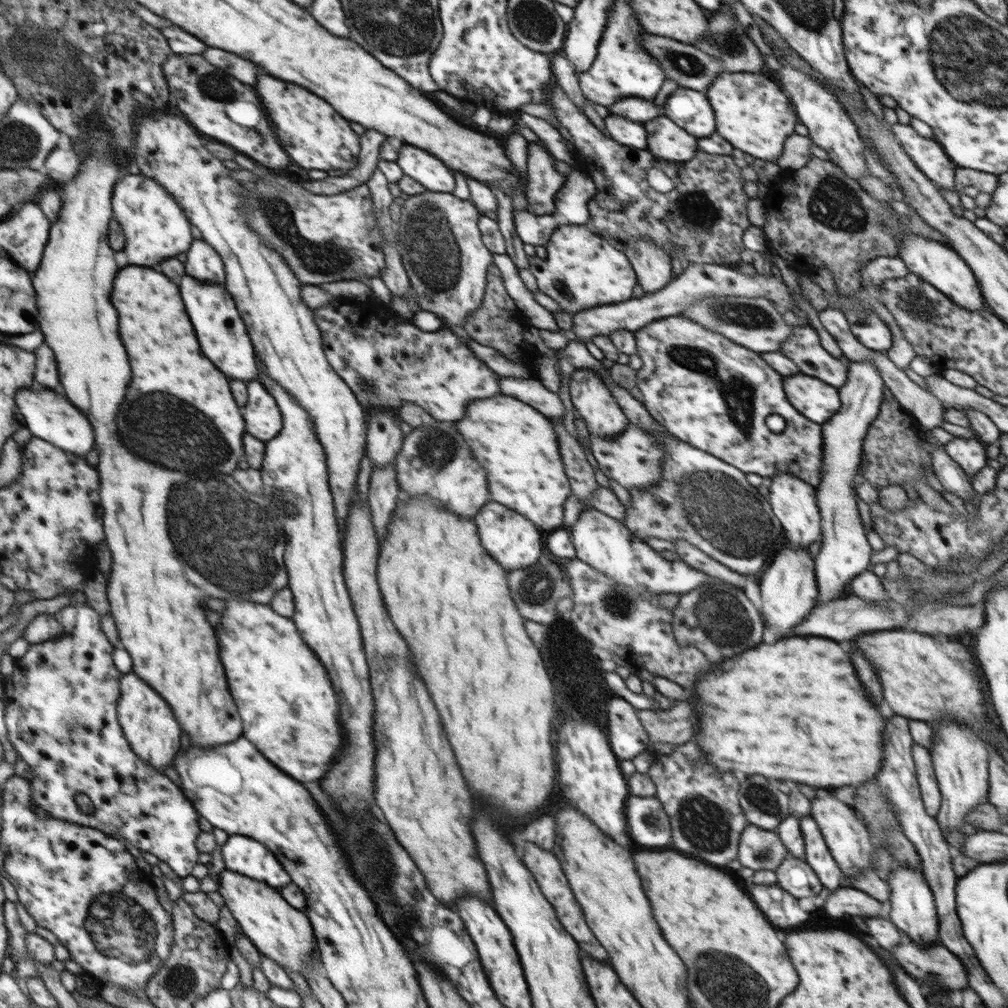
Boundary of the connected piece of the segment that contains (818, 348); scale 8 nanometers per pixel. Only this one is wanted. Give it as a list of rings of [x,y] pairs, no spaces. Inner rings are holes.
[[[795,326],[792,334],[781,342],[779,351],[800,368],[800,373],[819,378],[834,388],[839,389],[847,379],[847,367],[820,345],[812,326]]]

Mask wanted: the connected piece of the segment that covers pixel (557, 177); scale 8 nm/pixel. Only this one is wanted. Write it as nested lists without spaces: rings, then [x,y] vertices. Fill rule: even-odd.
[[[542,144],[527,146],[527,192],[529,202],[526,212],[534,216],[552,215],[555,212],[555,196],[567,176],[560,174],[549,150]]]

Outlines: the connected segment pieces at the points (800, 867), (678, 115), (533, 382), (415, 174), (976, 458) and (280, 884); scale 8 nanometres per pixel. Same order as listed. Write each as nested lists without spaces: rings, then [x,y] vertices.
[[[790,854],[784,858],[775,873],[780,888],[790,892],[794,898],[818,896],[824,887],[806,861]]]
[[[679,87],[666,104],[664,114],[696,139],[706,138],[714,132],[714,112],[708,98],[696,90]]]
[[[501,377],[499,385],[502,394],[526,402],[542,414],[550,414],[550,418],[564,416],[564,405],[557,393],[550,392],[539,379]]]
[[[402,146],[395,161],[406,176],[415,178],[428,191],[453,192],[456,184],[454,174],[436,156],[416,146]]]
[[[958,436],[949,440],[944,447],[948,456],[957,462],[970,478],[987,465],[985,449],[984,444],[977,438],[968,439]]]
[[[230,835],[220,850],[225,868],[248,878],[282,889],[291,882],[290,875],[263,843],[252,838]]]

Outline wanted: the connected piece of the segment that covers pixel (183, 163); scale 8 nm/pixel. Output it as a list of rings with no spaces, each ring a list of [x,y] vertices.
[[[141,114],[136,134],[136,150],[131,156],[140,169],[140,173],[154,178],[172,196],[191,221],[191,234],[203,239],[218,251],[226,267],[226,289],[240,306],[244,322],[248,322],[247,333],[252,334],[256,342],[256,353],[265,366],[265,372],[278,386],[281,386],[308,413],[316,436],[323,446],[329,474],[329,487],[333,496],[340,540],[345,541],[345,528],[350,514],[360,461],[367,445],[367,422],[364,407],[358,402],[350,387],[330,366],[322,346],[320,329],[313,317],[313,310],[303,303],[301,288],[303,283],[297,279],[279,252],[276,252],[247,222],[248,206],[246,188],[230,176],[230,170],[214,158],[204,144],[200,142],[198,132],[182,118],[170,114]]]

